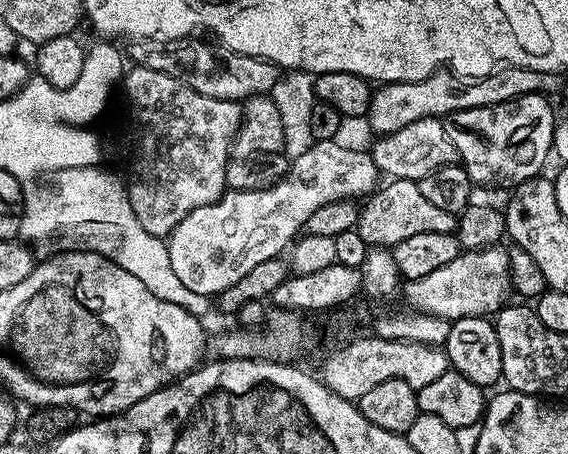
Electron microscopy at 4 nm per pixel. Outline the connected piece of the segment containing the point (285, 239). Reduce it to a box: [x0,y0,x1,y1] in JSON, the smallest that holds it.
[167,140,379,296]

